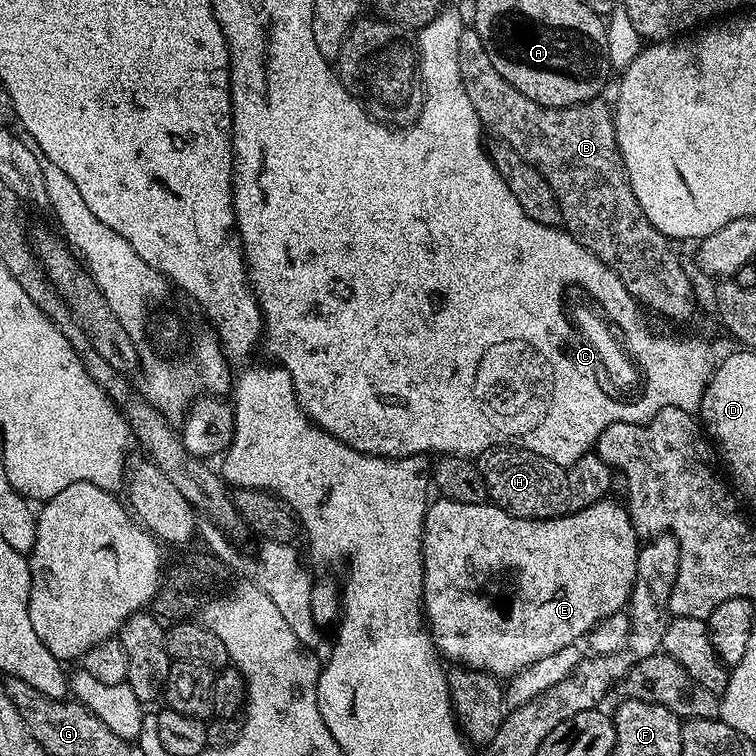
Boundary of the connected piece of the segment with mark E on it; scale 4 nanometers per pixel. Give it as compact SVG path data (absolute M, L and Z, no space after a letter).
M436 498L428 505L428 512L424 515L424 619L432 641L443 659L455 662L457 665L474 670L489 672L497 678L511 678L549 654L562 650L562 646L570 646L583 641L588 631L602 618L621 611L628 603L628 595L632 593L632 583L636 573L636 563L640 553L640 544L632 517L623 503L612 498L605 498L594 502L585 508L569 510L562 516L555 516L549 520L527 520L511 516L506 510L497 508L491 502L482 504L467 504L457 500Z

